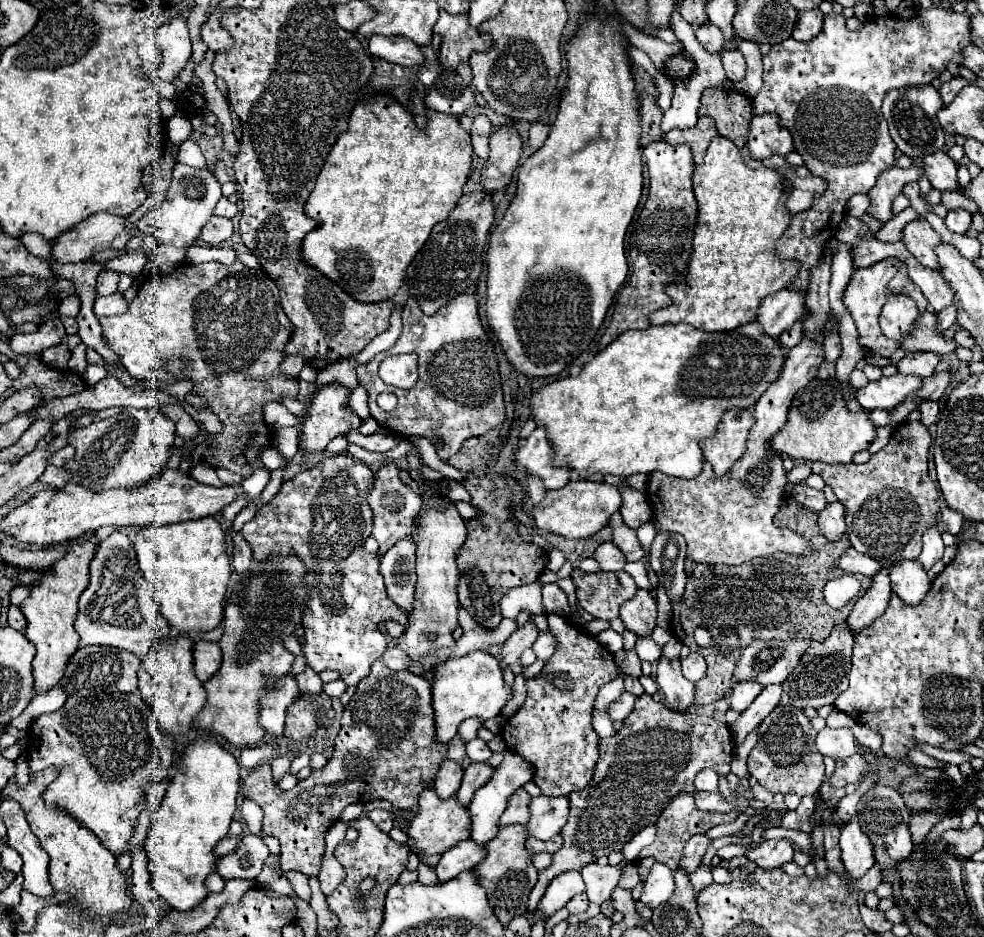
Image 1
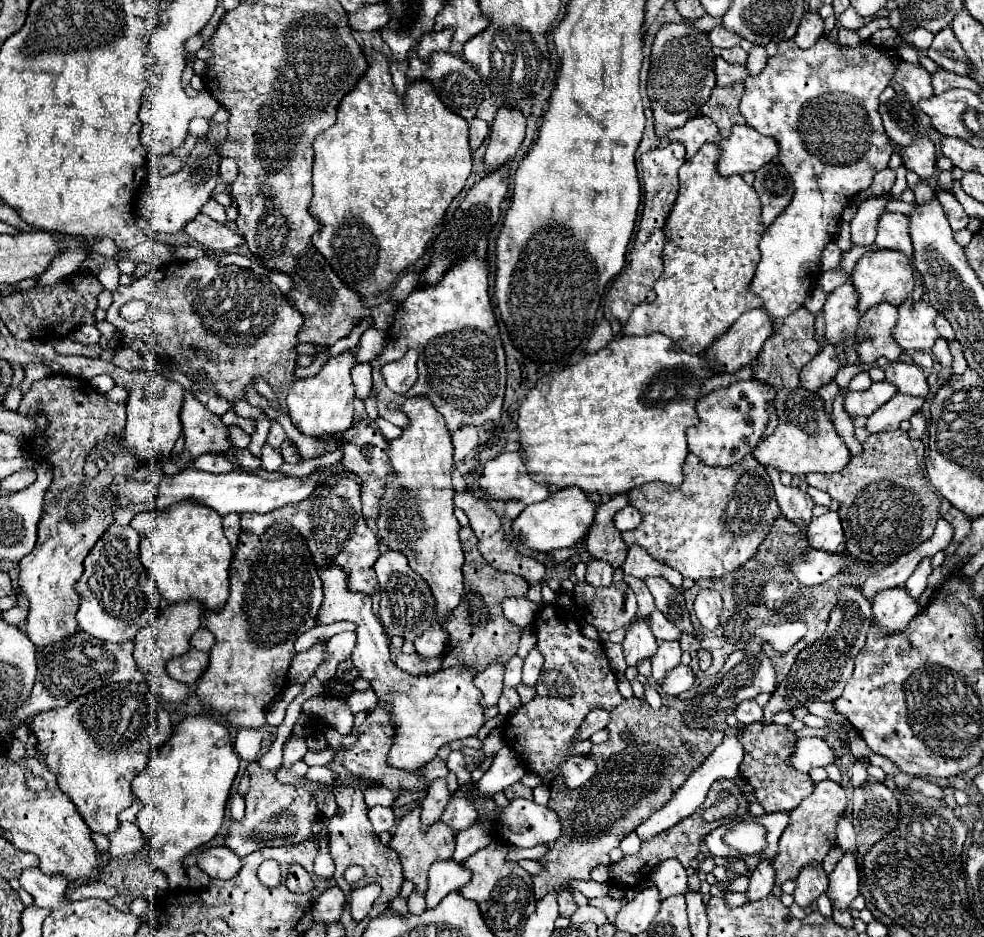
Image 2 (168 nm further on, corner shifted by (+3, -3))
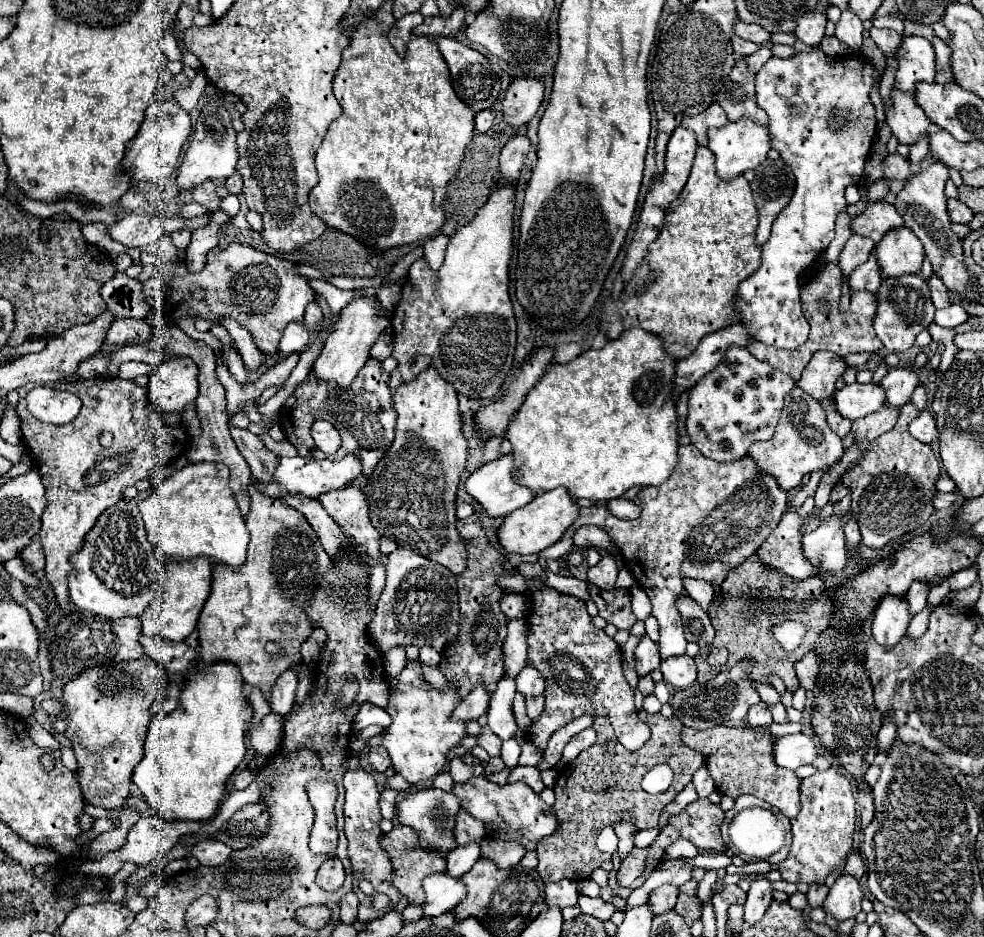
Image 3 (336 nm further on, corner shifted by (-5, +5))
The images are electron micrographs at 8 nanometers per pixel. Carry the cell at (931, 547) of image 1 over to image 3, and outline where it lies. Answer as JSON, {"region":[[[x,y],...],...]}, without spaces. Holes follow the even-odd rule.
{"region":[[[913,582],[909,592],[907,592],[907,600],[911,606],[911,614],[921,612],[927,606],[927,596],[929,596],[931,586],[927,582]]]}

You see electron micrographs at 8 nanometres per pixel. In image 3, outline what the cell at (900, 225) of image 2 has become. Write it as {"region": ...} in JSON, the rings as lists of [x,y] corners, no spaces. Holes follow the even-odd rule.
{"region":[[[875,202],[855,220],[851,220],[851,228],[855,234],[869,236],[875,242],[879,242],[889,230],[895,230],[901,226],[903,226],[903,218],[899,216],[897,208],[887,202]]]}

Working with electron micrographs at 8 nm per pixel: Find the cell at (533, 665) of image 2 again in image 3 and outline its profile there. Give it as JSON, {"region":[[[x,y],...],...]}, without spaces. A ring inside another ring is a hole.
{"region":[[[525,666],[517,674],[515,684],[517,684],[517,692],[521,692],[525,698],[543,694],[543,690],[545,690],[545,680],[543,680],[543,676],[539,674],[539,670],[535,666]]]}

